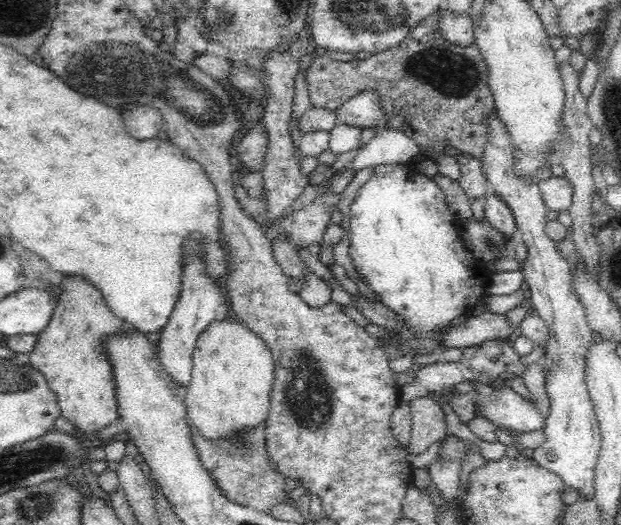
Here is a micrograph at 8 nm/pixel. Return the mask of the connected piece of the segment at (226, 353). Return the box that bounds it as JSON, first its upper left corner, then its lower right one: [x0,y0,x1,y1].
[185,321,274,440]

